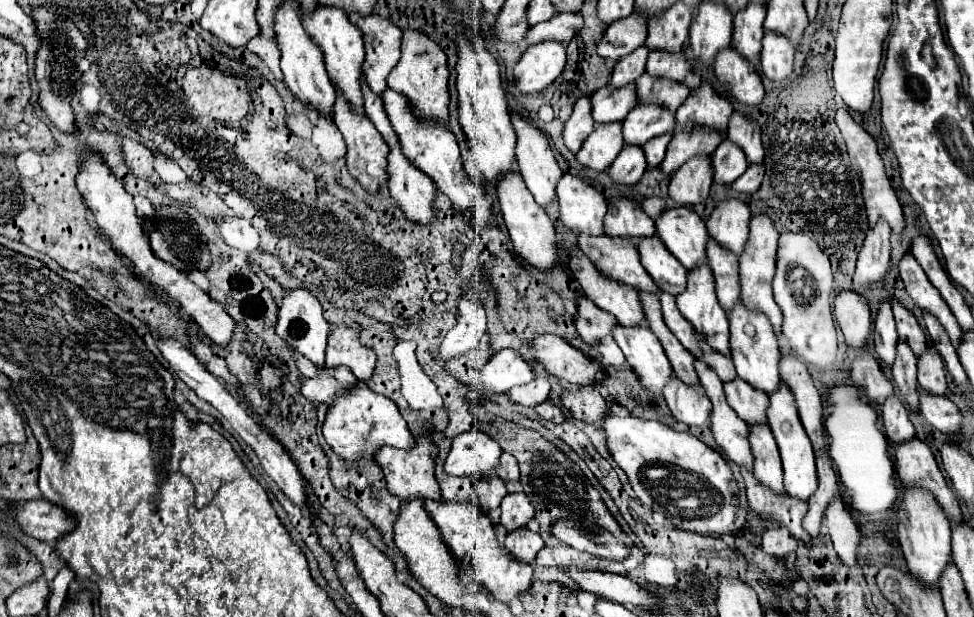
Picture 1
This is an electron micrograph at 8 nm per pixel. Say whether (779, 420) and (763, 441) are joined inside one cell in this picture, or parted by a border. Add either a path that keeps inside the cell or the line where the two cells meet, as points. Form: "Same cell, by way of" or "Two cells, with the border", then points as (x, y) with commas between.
Two cells, with the border (767, 425), (769, 426), (771, 433), (774, 435), (776, 444), (778, 445), (778, 450), (783, 464), (783, 483), (787, 493)

